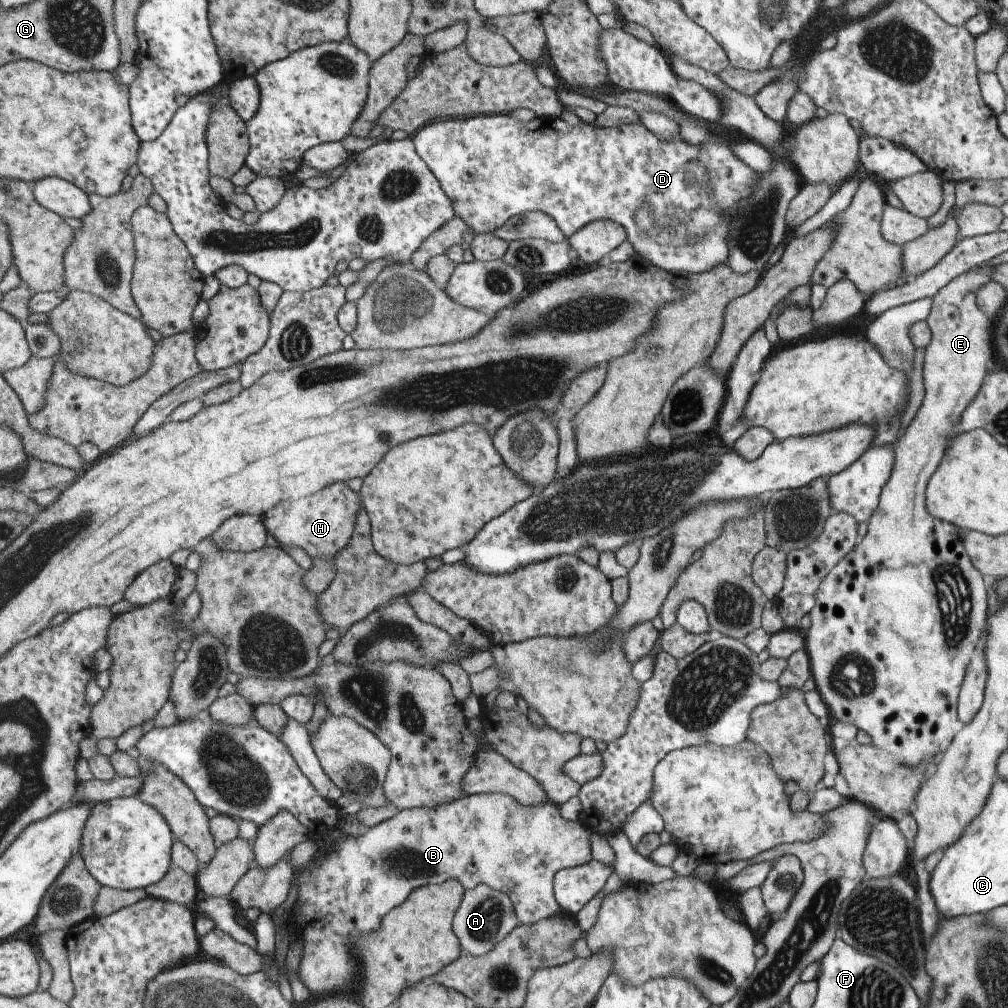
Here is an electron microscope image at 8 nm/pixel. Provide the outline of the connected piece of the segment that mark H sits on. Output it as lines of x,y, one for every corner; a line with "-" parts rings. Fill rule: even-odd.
337,481
308,497
277,502
277,506
264,512
260,520
279,548
298,547
309,558
334,560
336,553
342,551
351,538
359,511
358,493
351,490
346,482

